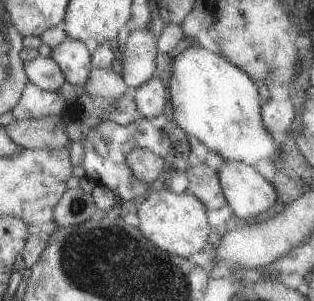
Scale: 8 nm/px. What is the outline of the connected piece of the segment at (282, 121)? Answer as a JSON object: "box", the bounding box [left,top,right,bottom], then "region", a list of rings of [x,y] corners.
{"box":[260,98,296,144],"region":[[[268,98],[261,104],[260,115],[264,129],[277,144],[286,139],[292,120],[296,117],[295,109],[288,99],[274,101]]]}

